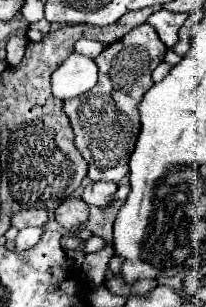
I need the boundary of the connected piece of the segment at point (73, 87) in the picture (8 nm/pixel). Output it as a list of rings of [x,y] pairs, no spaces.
[[[72,52],[52,74],[52,92],[60,100],[70,100],[86,94],[96,86],[98,66],[92,58]]]

